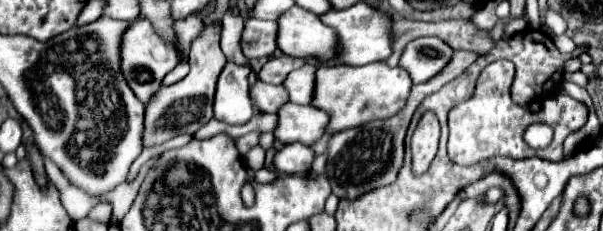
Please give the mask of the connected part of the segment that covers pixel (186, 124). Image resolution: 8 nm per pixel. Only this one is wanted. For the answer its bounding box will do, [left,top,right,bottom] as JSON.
[144,21,226,145]

